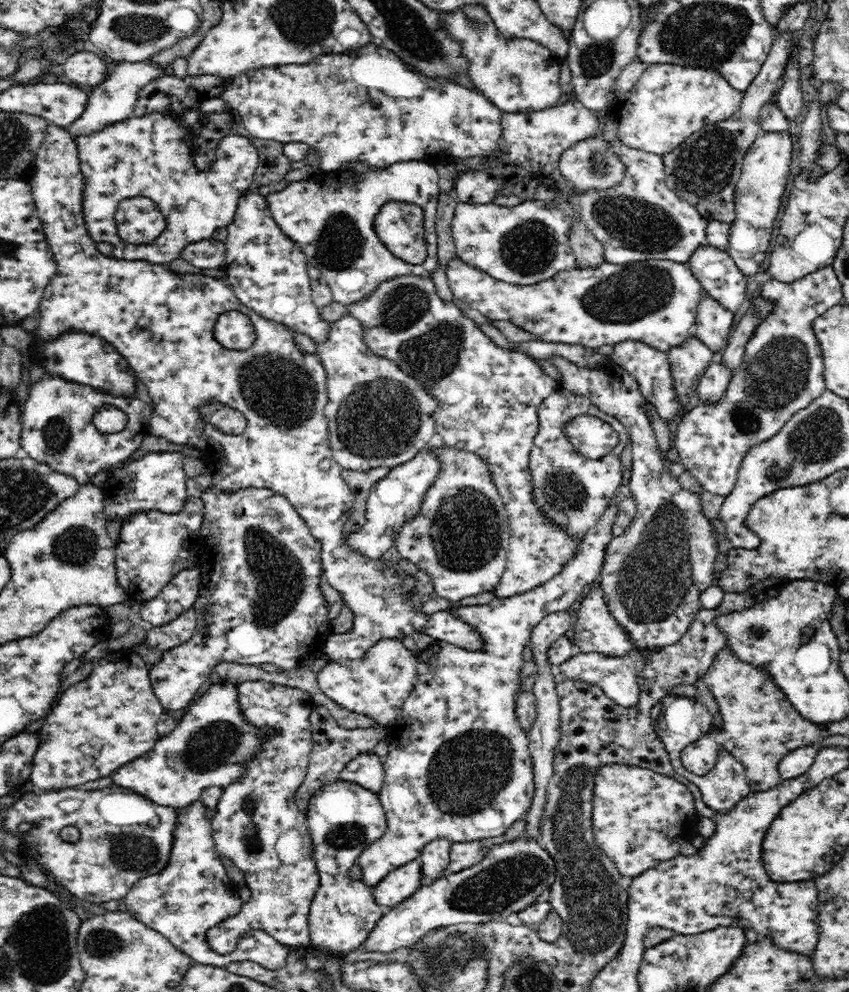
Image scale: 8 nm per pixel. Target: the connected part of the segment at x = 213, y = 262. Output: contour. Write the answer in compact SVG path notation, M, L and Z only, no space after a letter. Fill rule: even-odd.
M208 238L186 245L180 256L198 268L223 268L226 247L222 242Z

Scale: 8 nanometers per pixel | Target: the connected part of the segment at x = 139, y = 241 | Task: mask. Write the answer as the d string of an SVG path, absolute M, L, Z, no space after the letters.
M135 196L119 202L115 212L117 232L123 243L143 247L165 232L166 217L149 198Z

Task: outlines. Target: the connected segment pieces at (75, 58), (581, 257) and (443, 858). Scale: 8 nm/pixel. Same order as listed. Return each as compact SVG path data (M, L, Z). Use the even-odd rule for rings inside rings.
M79 51L66 59L63 73L71 80L71 84L91 89L109 76L106 71L107 65L107 59L96 53Z
M577 217L570 230L569 246L578 268L596 268L605 261L604 247Z
M438 838L432 840L424 846L422 854L420 854L419 861L421 862L421 871L424 880L434 880L434 878L442 878L446 876L446 866L450 862L450 848L452 842L447 838Z

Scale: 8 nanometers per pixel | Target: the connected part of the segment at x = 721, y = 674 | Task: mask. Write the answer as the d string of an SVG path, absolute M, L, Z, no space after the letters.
M728 647L718 652L702 680L718 704L722 727L710 729L702 739L695 740L681 752L683 765L698 776L710 772L718 760L720 750L725 748L742 762L751 790L762 792L778 786L783 780L778 773L778 762L788 752L806 746L817 748L823 739L819 726L806 720L794 709L766 671L738 659Z

